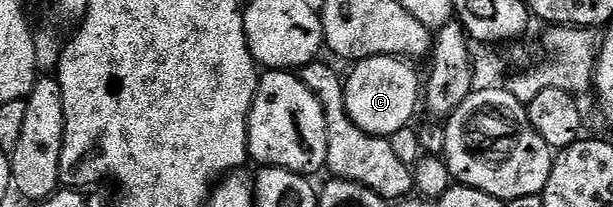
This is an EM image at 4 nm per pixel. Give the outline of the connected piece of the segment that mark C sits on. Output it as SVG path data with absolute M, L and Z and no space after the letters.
M374 56L352 67L351 77L345 80L345 106L355 125L374 136L390 138L412 123L415 111L421 108L421 76L411 64L397 56Z

